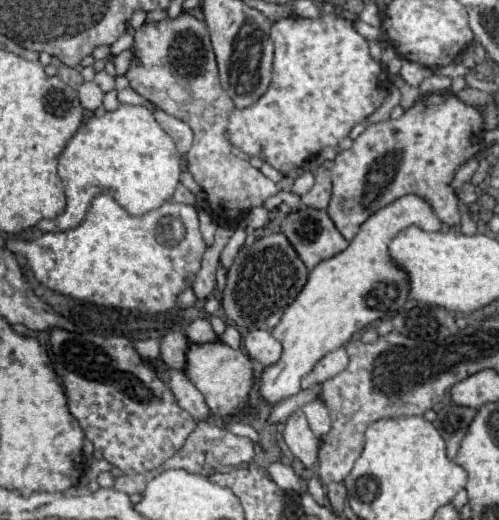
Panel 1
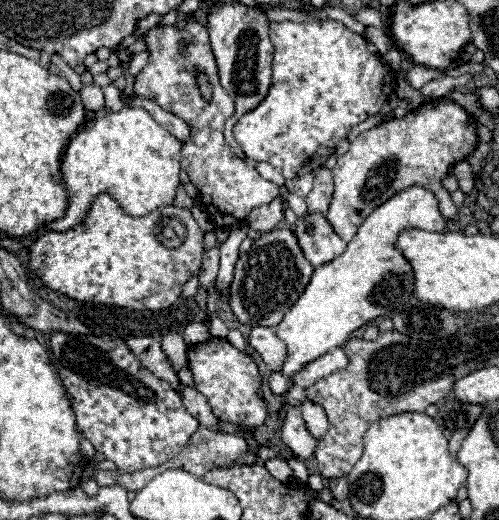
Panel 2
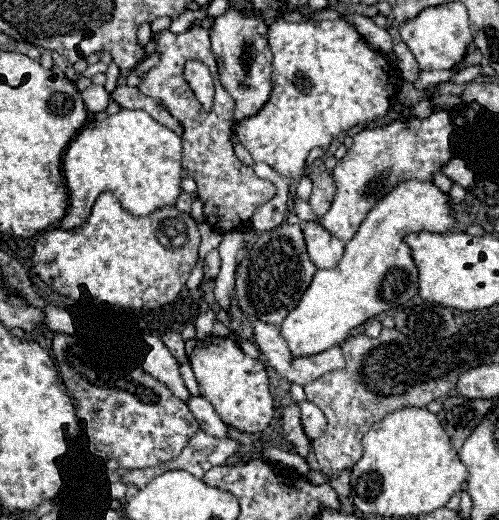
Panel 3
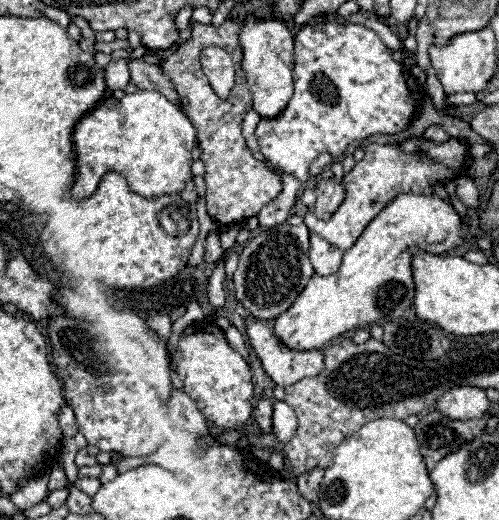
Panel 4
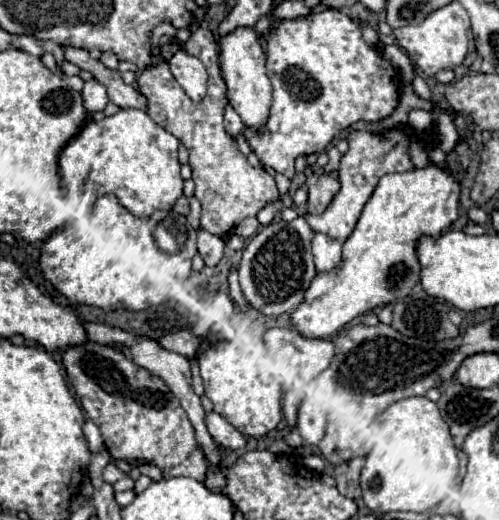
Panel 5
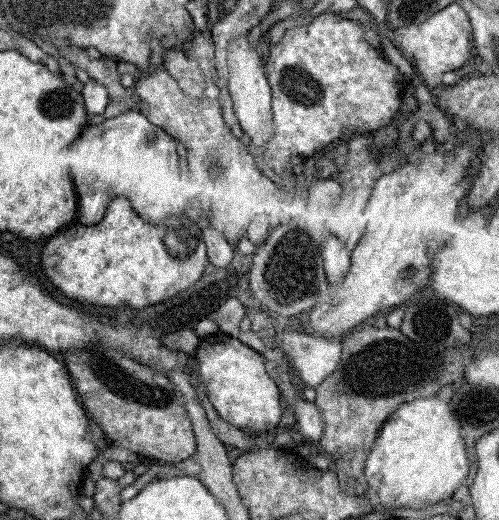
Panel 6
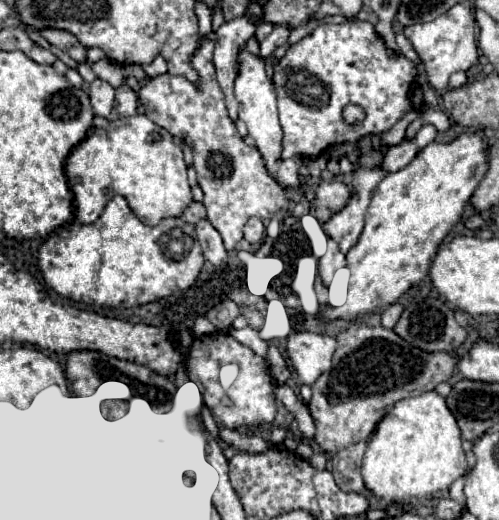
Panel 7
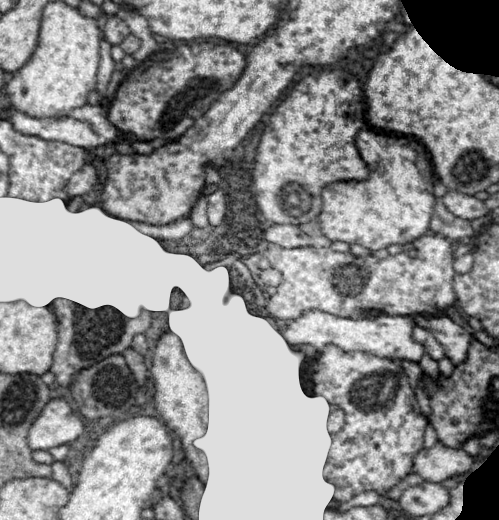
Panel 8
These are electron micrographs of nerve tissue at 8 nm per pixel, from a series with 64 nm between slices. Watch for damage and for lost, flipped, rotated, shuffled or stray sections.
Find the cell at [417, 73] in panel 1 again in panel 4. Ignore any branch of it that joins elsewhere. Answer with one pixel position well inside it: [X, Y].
[460, 99]

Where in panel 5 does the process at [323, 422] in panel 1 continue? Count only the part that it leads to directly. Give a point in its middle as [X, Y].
[312, 422]

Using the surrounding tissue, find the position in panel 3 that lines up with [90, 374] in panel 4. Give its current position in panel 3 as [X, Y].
[102, 390]

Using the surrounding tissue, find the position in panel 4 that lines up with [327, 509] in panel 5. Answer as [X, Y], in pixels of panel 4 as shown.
[286, 508]

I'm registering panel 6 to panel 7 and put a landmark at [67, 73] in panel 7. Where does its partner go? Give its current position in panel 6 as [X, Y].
[62, 72]

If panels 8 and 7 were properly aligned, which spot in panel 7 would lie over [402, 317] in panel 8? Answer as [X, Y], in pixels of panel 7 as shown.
[230, 99]

